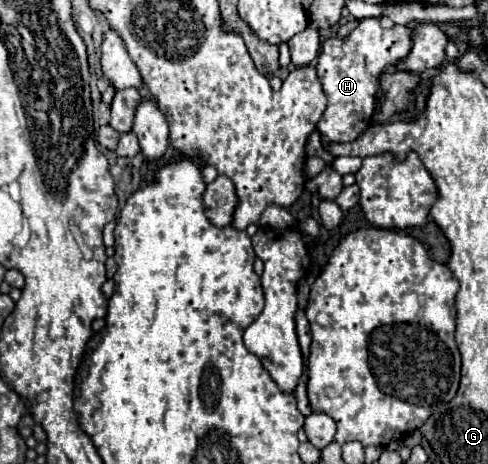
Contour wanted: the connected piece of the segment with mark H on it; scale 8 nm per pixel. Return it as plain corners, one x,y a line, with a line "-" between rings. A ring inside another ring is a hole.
378,18
360,20
356,30
352,30
350,36
344,40
340,38
324,40
316,64
318,78
328,98
328,108
324,110
318,122
318,130
322,134
324,144
352,142
370,126
380,74
384,72
384,68
400,62
408,52
410,28
394,26
386,30
380,26

